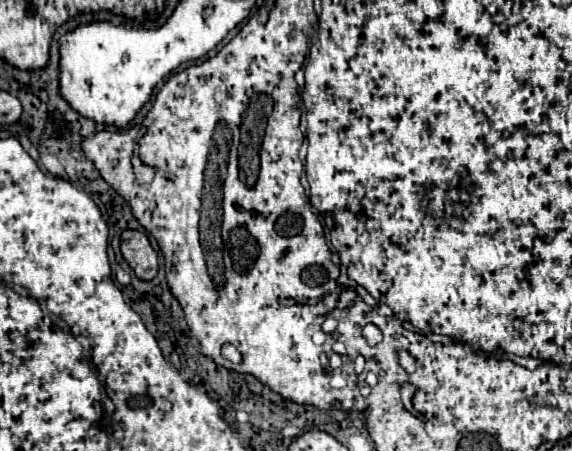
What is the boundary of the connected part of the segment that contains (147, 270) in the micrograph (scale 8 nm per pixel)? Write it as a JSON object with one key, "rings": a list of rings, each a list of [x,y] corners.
{"rings":[[[123,231],[121,253],[135,275],[143,281],[151,281],[159,271],[157,253],[153,251],[149,239],[141,231]]]}

